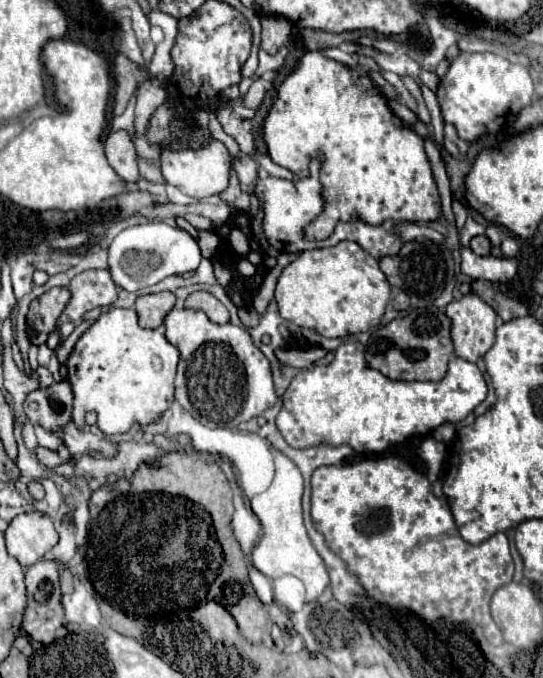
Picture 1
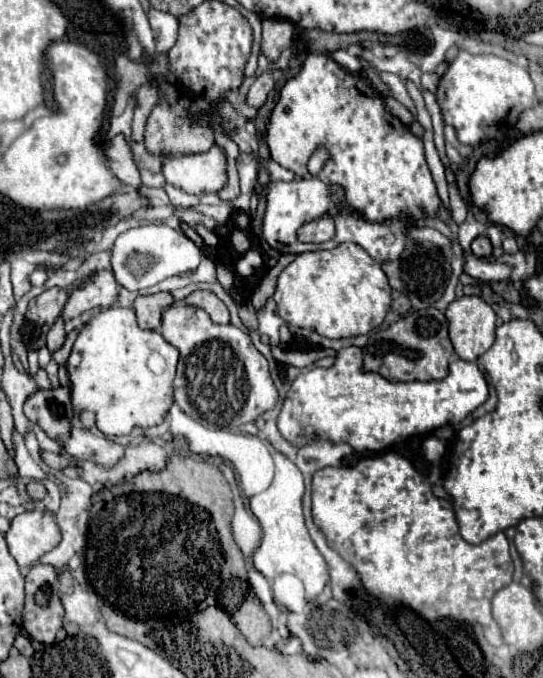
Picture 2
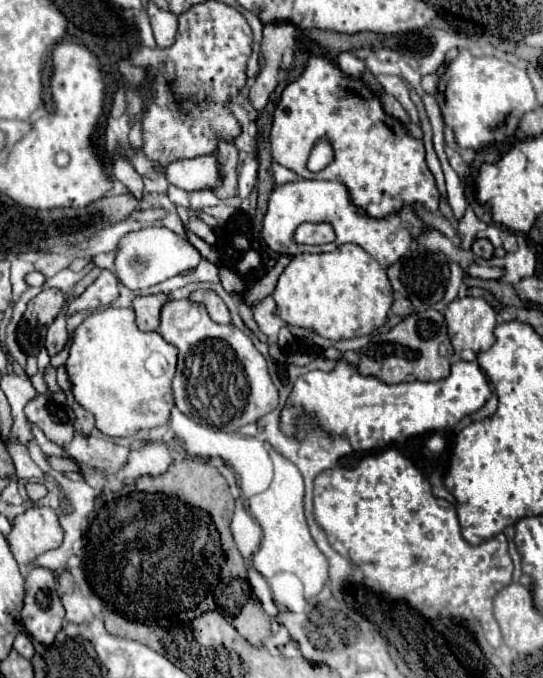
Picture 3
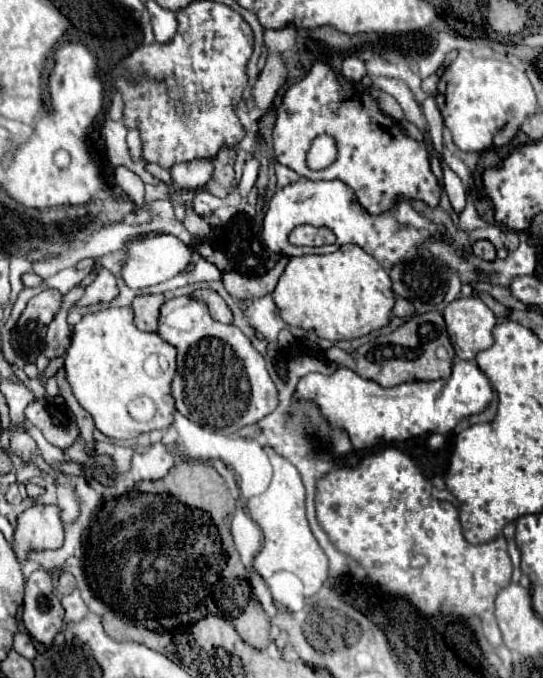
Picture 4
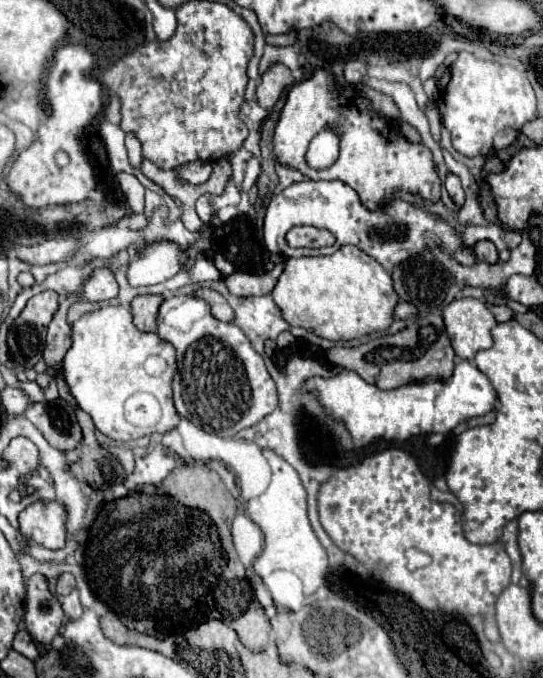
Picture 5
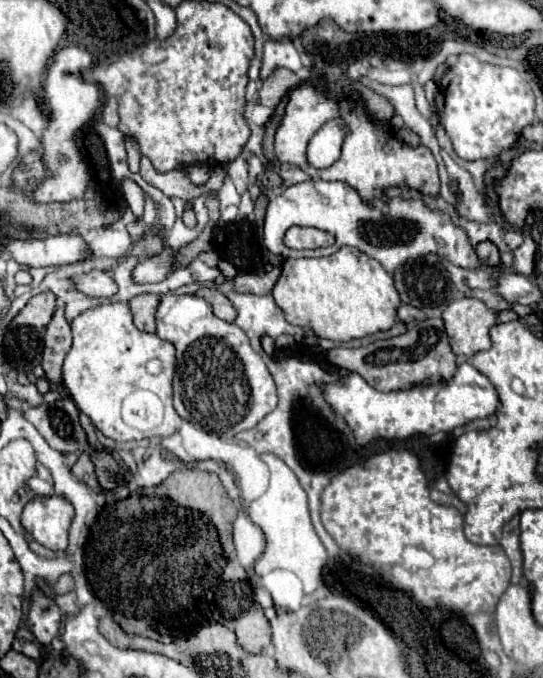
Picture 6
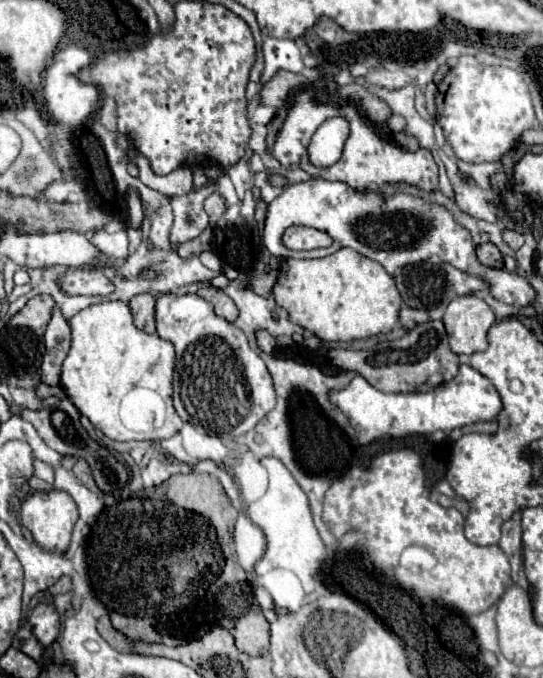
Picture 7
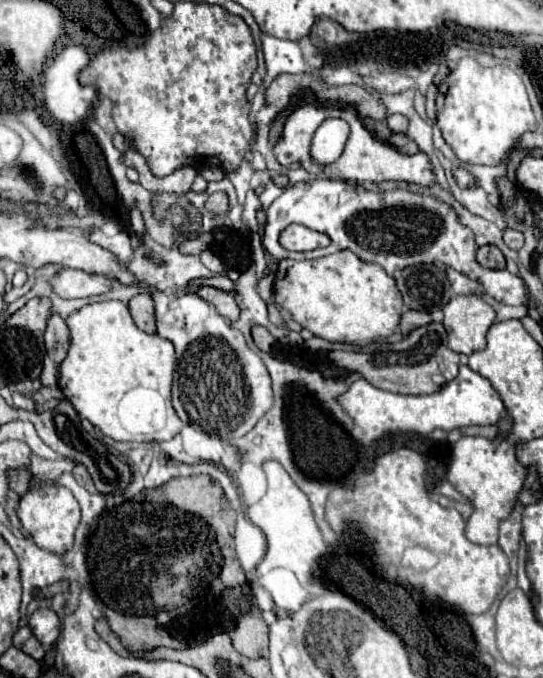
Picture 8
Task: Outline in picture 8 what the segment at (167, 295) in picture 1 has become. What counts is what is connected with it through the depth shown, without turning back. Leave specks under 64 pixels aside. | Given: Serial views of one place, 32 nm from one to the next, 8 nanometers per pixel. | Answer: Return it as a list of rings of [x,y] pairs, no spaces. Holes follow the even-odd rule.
[[[138,294],[130,300],[130,314],[134,318],[134,324],[148,332],[148,334],[154,334],[156,332],[156,324],[154,324],[154,300],[150,294]]]

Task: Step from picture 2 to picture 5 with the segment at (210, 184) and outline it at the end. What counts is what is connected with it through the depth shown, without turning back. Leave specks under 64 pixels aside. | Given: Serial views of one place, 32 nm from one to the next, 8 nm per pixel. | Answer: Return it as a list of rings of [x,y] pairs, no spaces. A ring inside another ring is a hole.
[[[194,160],[188,164],[182,164],[174,170],[180,178],[180,182],[188,182],[188,184],[204,184],[210,178],[212,172],[212,164],[210,162],[202,162],[202,160]]]

